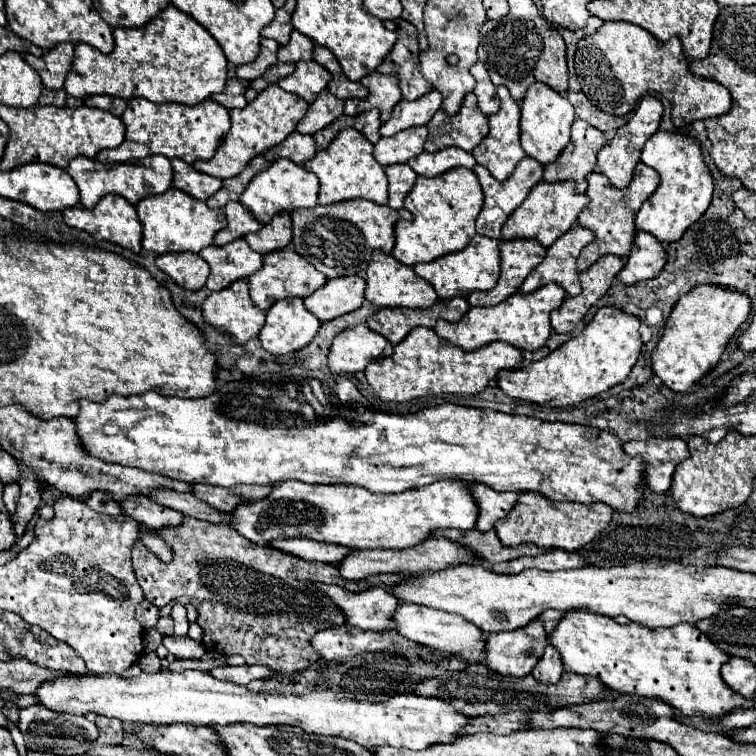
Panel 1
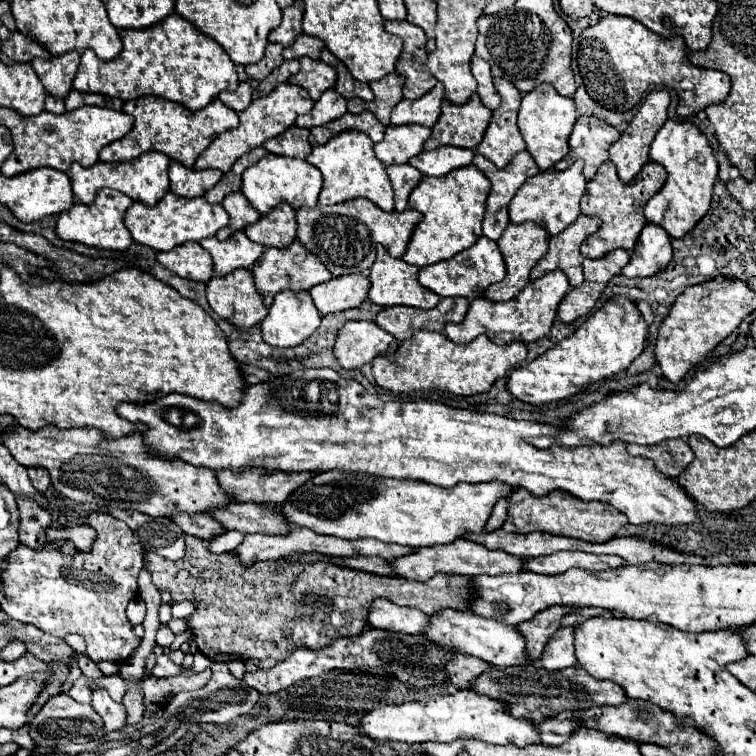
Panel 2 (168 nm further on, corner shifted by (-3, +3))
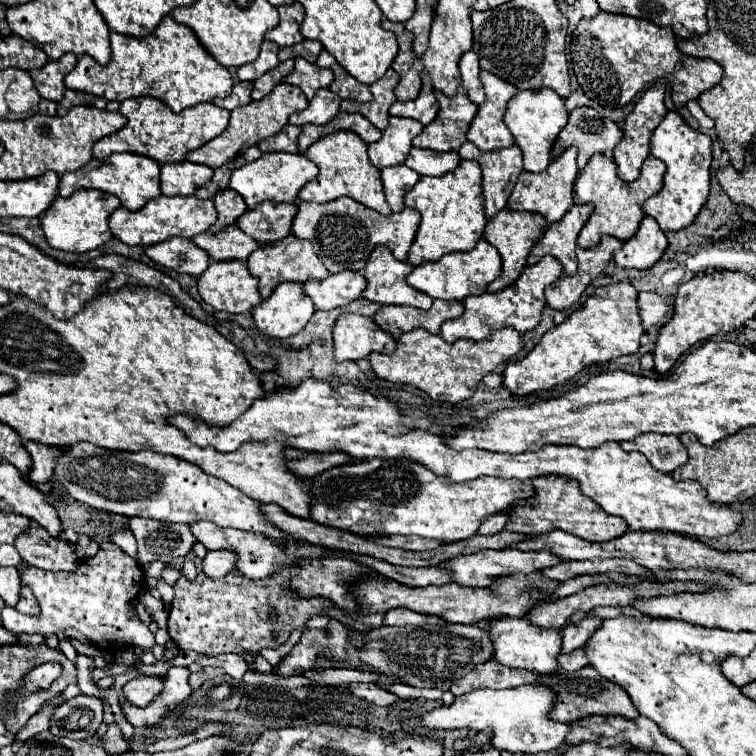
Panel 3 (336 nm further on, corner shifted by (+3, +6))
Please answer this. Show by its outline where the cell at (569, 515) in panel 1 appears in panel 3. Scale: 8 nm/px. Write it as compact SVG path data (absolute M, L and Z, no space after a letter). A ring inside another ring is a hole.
M544 475L544 477L534 477L532 483L536 487L536 495L532 499L524 501L522 505L516 505L508 513L508 523L506 523L508 531L542 535L542 533L548 533L554 529L562 529L584 541L596 541L596 543L612 541L612 539L624 535L624 531L628 531L628 525L622 517L604 513L602 509L596 507L596 503L590 497L584 497L580 493L578 481L560 477L560 475Z

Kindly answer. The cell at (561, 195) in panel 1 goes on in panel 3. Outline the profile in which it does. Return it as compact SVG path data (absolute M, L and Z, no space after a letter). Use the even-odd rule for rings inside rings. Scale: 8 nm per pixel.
M568 147L544 171L540 171L540 173L522 171L520 173L520 177L518 177L518 181L516 181L514 189L512 189L512 195L508 199L508 209L512 209L512 211L532 211L532 213L540 213L542 217L546 217L548 223L556 223L574 205L572 187L574 187L576 177L578 177L576 147Z

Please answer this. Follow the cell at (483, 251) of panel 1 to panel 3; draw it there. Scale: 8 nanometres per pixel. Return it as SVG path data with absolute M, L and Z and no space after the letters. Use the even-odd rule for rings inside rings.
M480 239L472 251L464 253L448 253L438 261L428 261L418 267L408 277L408 285L424 291L432 299L464 299L468 295L480 295L486 291L488 283L496 279L502 271L502 259L496 247L492 247L486 239Z

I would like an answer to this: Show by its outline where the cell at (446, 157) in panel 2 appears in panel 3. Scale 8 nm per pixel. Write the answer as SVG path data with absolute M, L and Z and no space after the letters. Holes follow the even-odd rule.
M410 149L410 155L406 159L406 165L414 169L418 175L432 175L432 177L442 177L450 171L454 171L460 163L460 155L454 151L448 153L438 153L430 149Z

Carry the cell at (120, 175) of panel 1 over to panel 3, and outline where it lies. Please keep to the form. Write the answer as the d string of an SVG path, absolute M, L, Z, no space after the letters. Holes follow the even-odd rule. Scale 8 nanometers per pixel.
M114 153L106 159L92 159L84 167L72 173L64 173L60 177L60 189L58 189L60 197L68 197L78 189L98 189L112 193L120 199L122 207L126 207L128 211L138 211L150 199L160 195L160 165L150 157L132 153Z

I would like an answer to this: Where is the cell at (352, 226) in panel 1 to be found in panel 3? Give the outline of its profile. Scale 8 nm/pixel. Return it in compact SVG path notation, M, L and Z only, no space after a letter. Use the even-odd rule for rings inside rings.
M340 197L328 203L300 203L298 215L292 223L292 233L314 245L316 255L330 273L346 269L362 273L376 245L386 245L398 261L408 261L408 249L414 241L418 225L420 213L416 209L404 209L400 213L384 217L350 197Z

